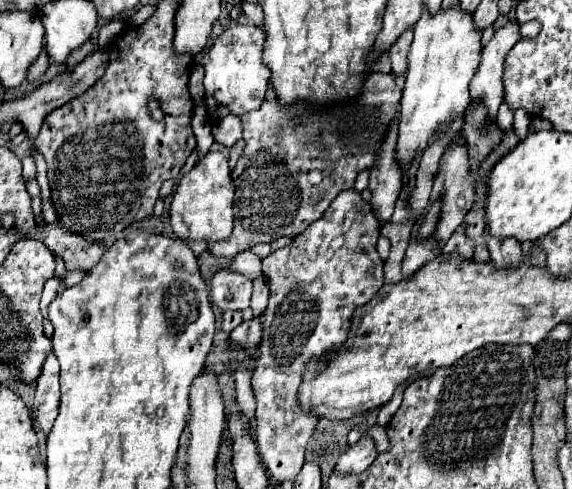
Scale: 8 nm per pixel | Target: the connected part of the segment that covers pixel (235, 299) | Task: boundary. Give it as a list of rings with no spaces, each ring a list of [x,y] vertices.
[[[220,270],[212,276],[210,296],[212,304],[220,310],[244,310],[250,306],[252,280],[230,270]]]

